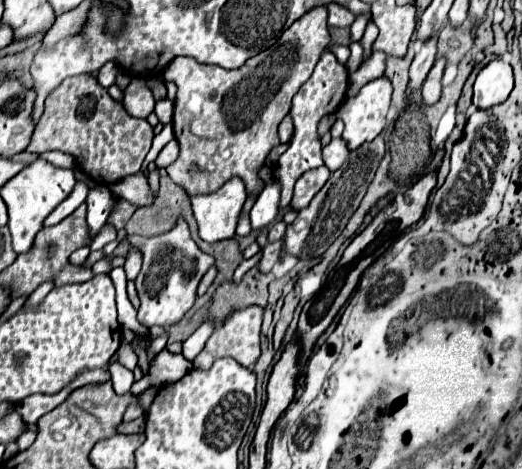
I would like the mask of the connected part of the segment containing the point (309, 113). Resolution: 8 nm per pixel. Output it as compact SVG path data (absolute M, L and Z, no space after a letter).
M329 51L323 53L313 75L301 85L301 89L297 91L297 95L293 97L293 103L291 103L289 115L293 117L293 123L295 123L295 137L293 137L293 143L289 145L289 148L279 157L277 169L273 171L273 177L281 179L281 183L283 183L281 209L289 207L291 195L293 195L293 185L297 183L297 179L309 169L323 165L321 141L317 137L317 123L323 115L333 113L341 105L345 91L347 91L347 69L345 69L345 65L337 63L337 57L333 53L329 53Z

